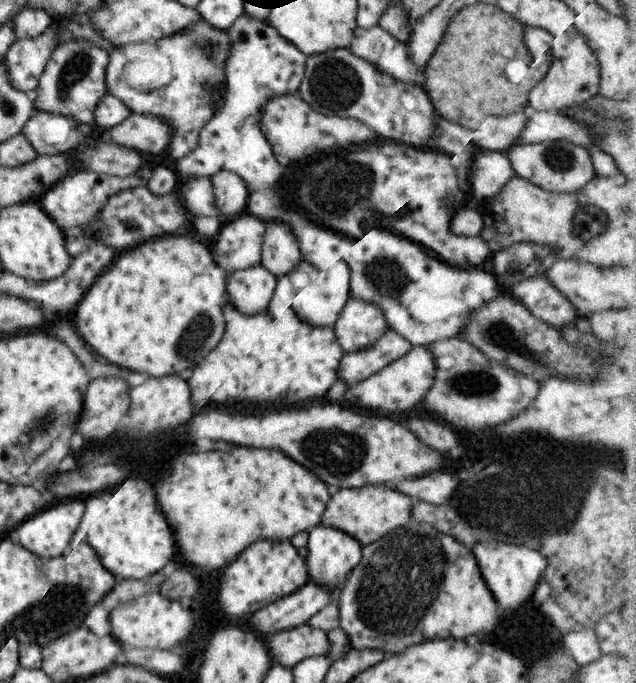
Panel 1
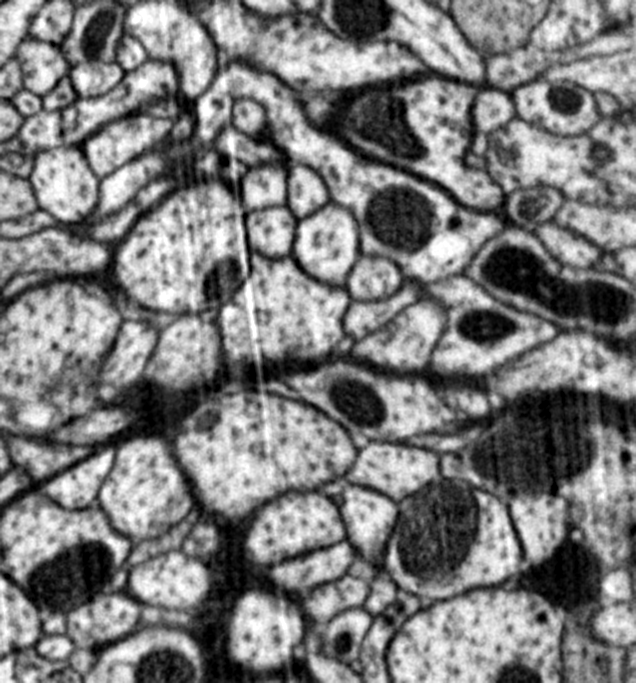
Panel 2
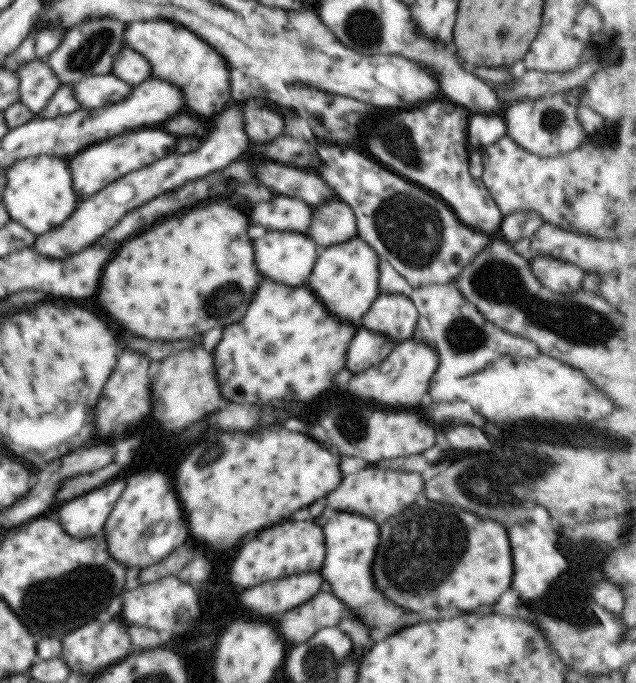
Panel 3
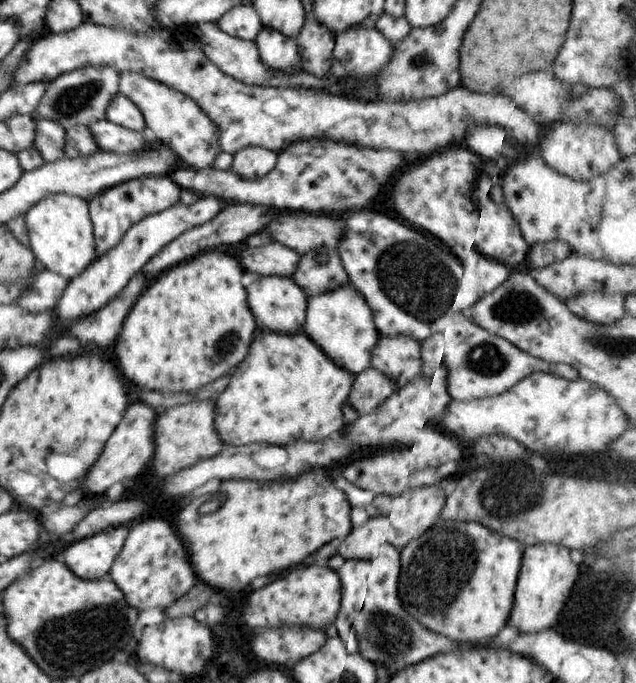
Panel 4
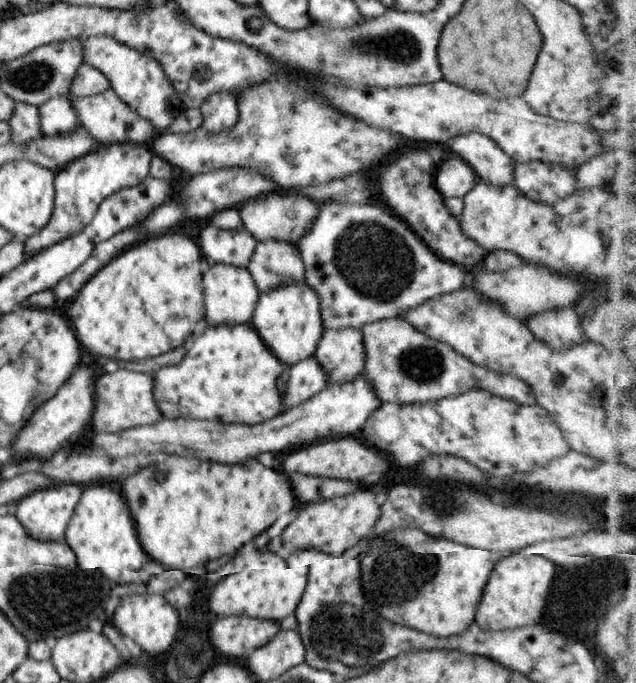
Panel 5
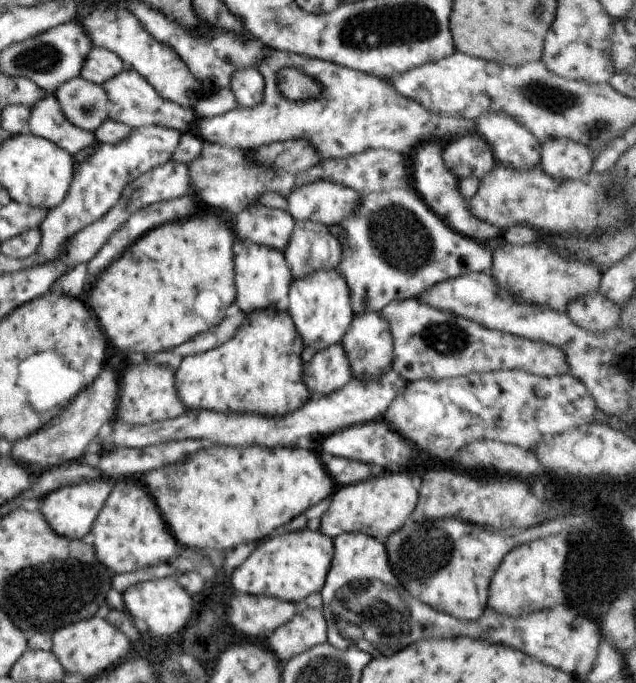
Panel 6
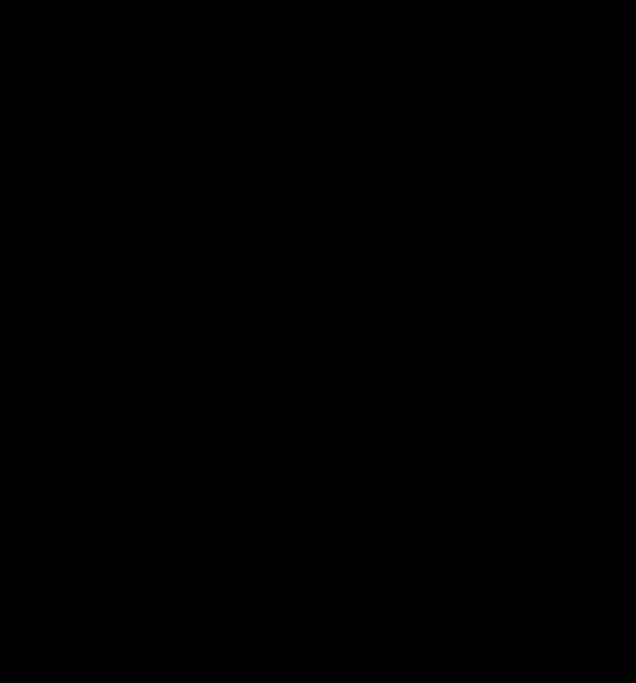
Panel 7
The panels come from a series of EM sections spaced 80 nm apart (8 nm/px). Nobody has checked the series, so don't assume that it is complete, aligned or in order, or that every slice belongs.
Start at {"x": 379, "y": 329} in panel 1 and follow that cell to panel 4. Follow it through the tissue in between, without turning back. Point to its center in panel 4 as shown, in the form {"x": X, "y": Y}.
{"x": 399, "y": 357}

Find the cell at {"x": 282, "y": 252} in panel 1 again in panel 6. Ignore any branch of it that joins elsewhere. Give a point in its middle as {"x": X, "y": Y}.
{"x": 311, "y": 247}

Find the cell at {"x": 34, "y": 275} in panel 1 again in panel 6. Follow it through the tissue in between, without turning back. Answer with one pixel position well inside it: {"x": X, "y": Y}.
{"x": 37, "y": 172}

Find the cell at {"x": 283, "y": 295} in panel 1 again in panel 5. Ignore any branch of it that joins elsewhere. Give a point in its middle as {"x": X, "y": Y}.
{"x": 286, "y": 318}

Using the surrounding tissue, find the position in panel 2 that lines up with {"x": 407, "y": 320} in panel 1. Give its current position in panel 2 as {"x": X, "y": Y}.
{"x": 420, "y": 260}

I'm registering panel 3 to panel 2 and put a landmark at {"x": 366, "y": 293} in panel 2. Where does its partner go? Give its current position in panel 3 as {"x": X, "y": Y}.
{"x": 383, "y": 320}

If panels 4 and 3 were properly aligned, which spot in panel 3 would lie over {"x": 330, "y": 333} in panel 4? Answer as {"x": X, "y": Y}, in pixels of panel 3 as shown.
{"x": 332, "y": 297}

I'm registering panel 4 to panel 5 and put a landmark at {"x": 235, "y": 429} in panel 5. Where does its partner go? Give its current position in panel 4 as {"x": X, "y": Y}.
{"x": 293, "y": 450}

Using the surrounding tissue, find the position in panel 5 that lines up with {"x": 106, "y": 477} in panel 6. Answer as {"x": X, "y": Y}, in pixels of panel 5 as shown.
{"x": 76, "y": 485}

